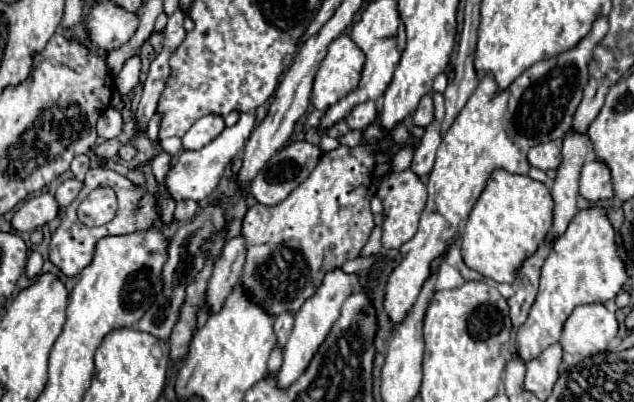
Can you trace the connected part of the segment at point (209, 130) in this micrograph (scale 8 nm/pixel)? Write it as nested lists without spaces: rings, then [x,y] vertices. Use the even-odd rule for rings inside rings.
[[[206,115],[190,127],[190,131],[182,137],[182,145],[184,149],[200,149],[208,145],[214,137],[218,137],[218,133],[222,133],[224,127],[226,125],[220,115]]]

